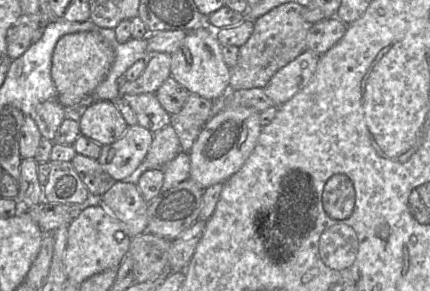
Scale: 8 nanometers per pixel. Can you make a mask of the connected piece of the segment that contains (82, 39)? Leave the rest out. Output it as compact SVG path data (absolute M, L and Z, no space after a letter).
M78 32L60 38L56 43L52 56L51 76L56 87L56 99L64 107L72 107L84 98L90 97L97 86L106 77L115 59L115 52L111 45L97 32Z

